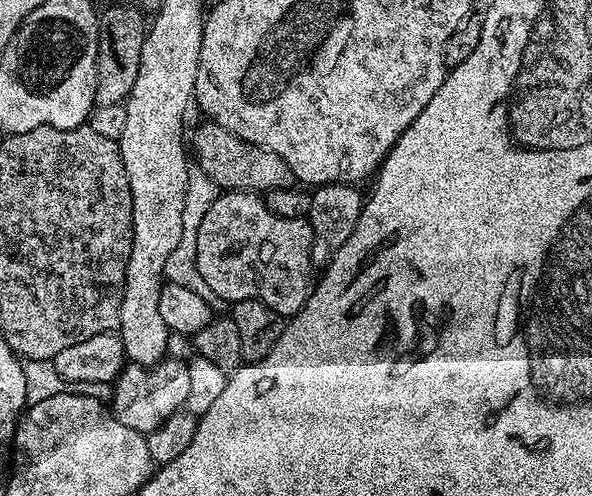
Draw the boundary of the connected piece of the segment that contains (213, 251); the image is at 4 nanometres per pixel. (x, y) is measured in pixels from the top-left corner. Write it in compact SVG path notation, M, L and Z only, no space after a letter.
M223 191L216 197L213 207L205 211L201 227L197 227L195 266L201 279L205 279L205 283L209 283L211 290L219 296L220 302L234 303L253 299L265 303L277 311L280 317L290 319L301 311L301 307L305 307L313 288L312 251L313 227L307 217L281 219L281 215L273 215L273 211L267 209L258 193Z

